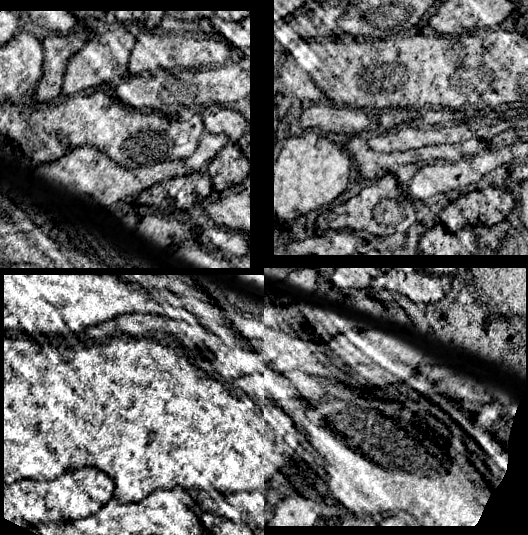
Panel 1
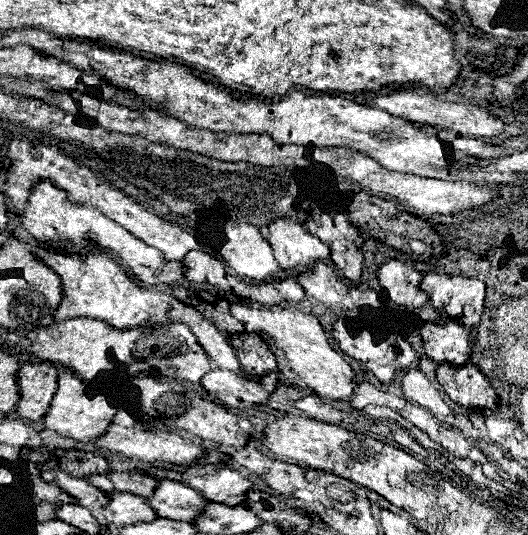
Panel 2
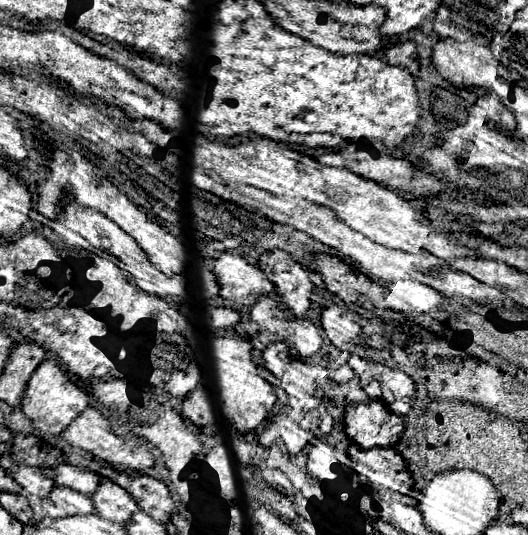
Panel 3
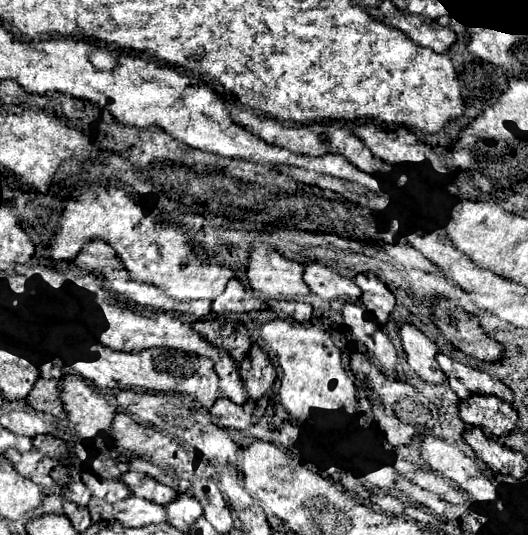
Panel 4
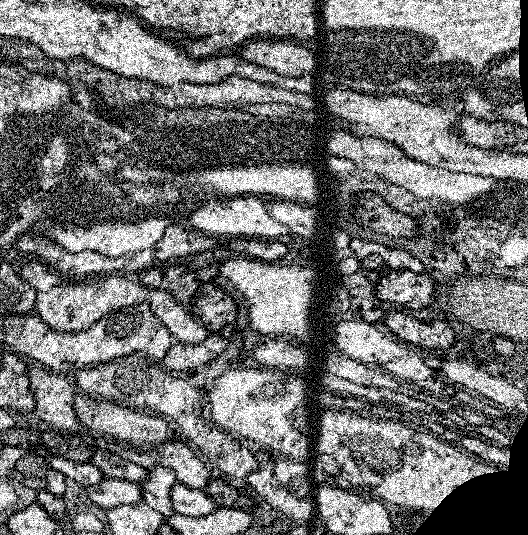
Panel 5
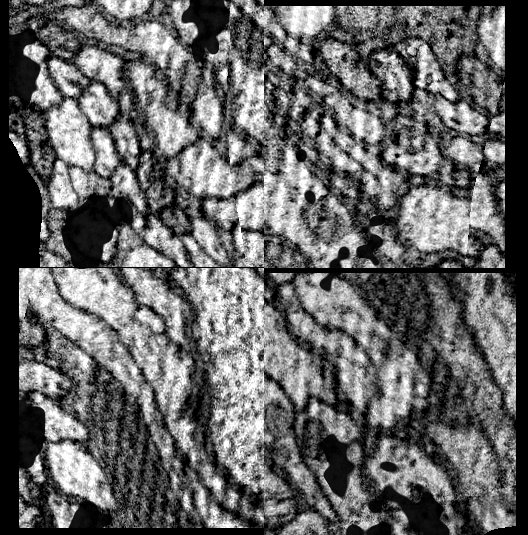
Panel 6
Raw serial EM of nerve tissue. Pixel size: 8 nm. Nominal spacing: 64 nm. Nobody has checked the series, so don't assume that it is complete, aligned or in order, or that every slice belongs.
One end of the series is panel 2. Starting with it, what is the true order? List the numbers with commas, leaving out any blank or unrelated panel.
2, 3, 6, 1, 4, 5

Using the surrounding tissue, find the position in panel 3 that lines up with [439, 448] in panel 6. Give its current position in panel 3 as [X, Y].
[16, 161]

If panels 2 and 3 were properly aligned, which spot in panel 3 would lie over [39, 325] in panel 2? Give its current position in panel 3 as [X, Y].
[35, 307]

